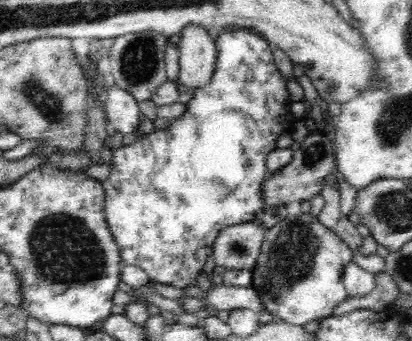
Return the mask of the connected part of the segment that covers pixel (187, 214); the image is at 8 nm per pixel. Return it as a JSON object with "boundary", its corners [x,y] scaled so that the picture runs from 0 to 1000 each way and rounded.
{"boundary":[[[549,76],[522,114],[527,170],[519,191],[515,226],[493,252],[478,252],[466,290],[451,305],[447,331],[420,346],[408,361],[403,378],[379,378],[369,390],[345,393],[337,411],[320,425],[282,431],[272,443],[272,481],[267,519],[262,519],[260,557],[255,560],[257,628],[262,672],[279,695],[282,716],[291,727],[291,757],[296,777],[328,777],[340,783],[364,818],[364,827],[398,830],[398,836],[432,842],[447,850],[456,836],[476,836],[476,812],[485,806],[505,748],[515,742],[524,695],[541,672],[578,663],[592,654],[617,651],[626,625],[638,622],[638,540],[648,528],[648,463],[650,455],[672,437],[670,408],[684,390],[701,387],[701,375],[721,352],[704,323],[711,296],[704,287],[699,258],[694,258],[694,229],[689,229],[670,185],[660,170],[660,132],[631,100],[626,88],[614,88],[597,76]]]}

